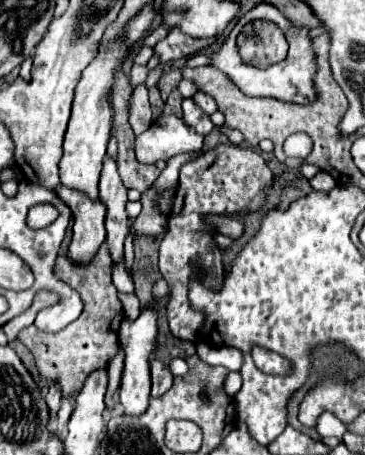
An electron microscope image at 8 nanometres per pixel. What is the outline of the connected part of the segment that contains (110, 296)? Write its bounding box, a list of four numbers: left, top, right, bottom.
[17,243,123,397]

